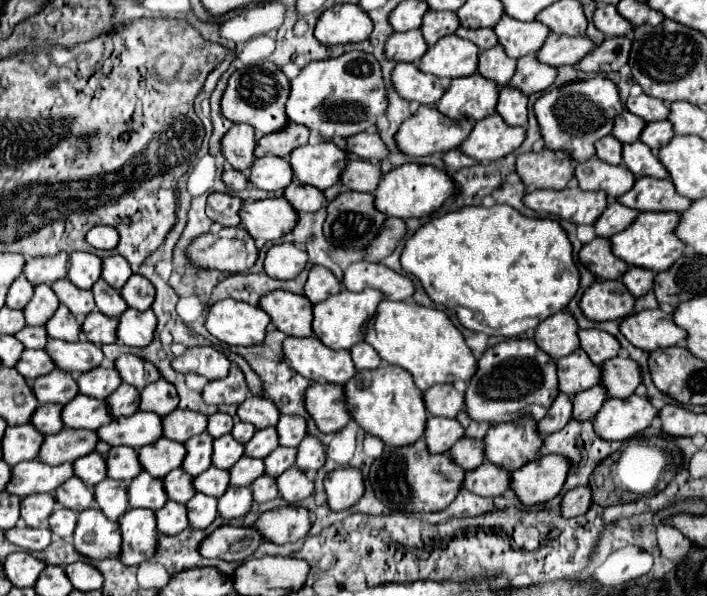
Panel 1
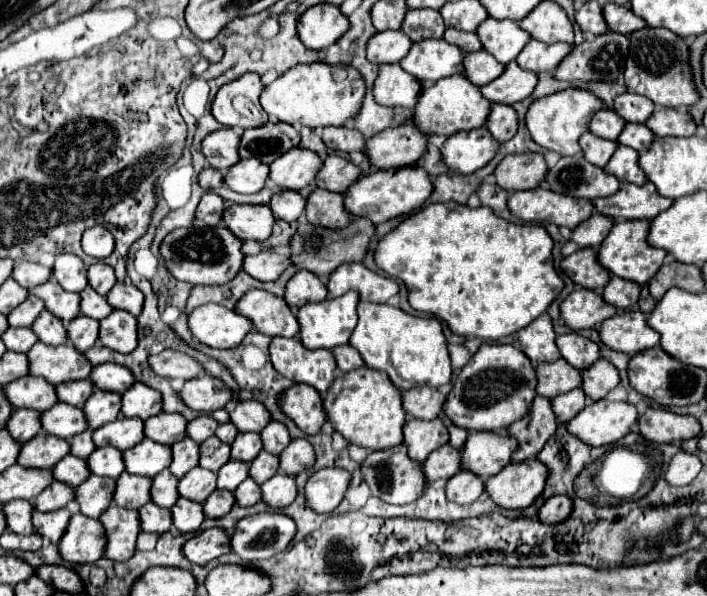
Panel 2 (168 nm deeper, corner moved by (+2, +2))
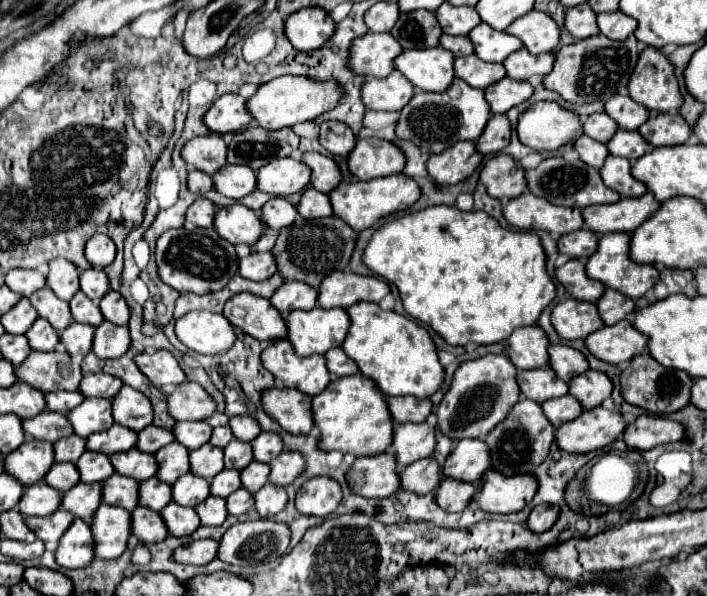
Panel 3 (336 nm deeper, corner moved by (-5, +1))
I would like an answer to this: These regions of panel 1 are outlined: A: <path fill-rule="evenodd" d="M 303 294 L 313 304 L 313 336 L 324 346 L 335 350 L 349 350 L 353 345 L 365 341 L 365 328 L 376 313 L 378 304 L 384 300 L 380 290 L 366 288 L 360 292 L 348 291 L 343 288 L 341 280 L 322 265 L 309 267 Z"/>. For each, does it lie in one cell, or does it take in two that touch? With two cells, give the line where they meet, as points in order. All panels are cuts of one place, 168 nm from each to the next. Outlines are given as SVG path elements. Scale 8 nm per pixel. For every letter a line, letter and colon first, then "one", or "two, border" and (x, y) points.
A: two, border (343, 290), (328, 296), (313, 305)

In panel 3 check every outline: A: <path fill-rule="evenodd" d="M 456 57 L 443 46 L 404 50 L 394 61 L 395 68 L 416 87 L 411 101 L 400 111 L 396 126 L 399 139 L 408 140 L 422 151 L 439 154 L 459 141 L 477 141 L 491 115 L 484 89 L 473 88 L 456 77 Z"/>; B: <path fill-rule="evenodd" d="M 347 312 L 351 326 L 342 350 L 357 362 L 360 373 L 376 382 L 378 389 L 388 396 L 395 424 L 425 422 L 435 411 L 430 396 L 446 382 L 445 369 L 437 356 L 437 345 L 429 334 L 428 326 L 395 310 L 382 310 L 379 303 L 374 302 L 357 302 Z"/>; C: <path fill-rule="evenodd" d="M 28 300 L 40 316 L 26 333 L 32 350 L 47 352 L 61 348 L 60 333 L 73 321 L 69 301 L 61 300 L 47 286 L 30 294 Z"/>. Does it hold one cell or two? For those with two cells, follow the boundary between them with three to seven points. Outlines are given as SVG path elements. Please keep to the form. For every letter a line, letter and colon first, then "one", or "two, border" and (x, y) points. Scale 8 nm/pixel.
A: two, border (455, 76), (446, 89), (440, 91), (416, 91)
B: two, border (388, 397), (412, 394), (429, 398)
C: two, border (40, 317), (44, 317), (59, 333)

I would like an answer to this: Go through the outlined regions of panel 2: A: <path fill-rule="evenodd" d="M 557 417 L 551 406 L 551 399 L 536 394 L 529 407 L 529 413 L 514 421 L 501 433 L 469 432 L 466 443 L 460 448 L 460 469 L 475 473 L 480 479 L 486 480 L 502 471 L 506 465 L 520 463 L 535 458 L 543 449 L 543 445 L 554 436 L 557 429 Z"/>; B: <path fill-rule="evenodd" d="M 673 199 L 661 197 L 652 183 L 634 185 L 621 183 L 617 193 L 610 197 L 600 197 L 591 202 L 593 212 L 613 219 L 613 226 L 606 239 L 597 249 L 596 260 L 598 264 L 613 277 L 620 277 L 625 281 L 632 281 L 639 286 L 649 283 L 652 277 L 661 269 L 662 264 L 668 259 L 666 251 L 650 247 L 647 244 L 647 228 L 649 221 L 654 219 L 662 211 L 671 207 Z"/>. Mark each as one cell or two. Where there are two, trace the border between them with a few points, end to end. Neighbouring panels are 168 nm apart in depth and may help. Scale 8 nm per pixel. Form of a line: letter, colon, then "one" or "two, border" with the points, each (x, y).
A: two, border (500, 433), (511, 436), (517, 443), (510, 458), (511, 461)
B: two, border (648, 221), (644, 219), (623, 219), (613, 222)

